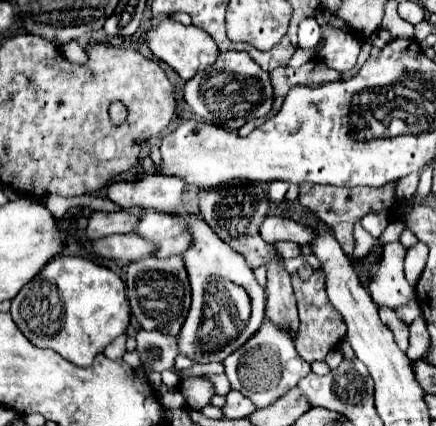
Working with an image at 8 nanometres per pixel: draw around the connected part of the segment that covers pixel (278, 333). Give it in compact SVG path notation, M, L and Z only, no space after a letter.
M266 321L260 331L256 331L256 335L248 339L248 343L244 343L244 347L228 355L224 359L224 367L232 389L240 391L242 395L248 395L252 403L258 403L256 407L272 405L278 397L282 397L288 389L296 387L296 383L312 371L310 363L300 359L288 327L274 327L274 323L270 321Z

